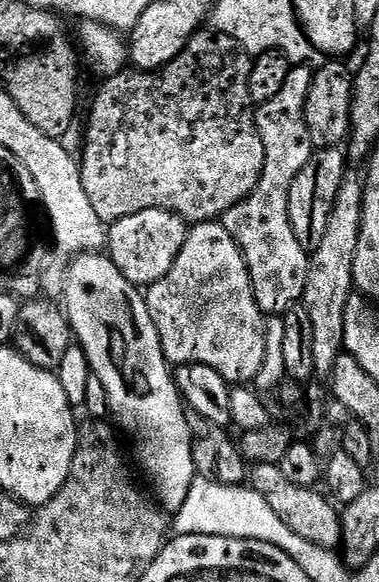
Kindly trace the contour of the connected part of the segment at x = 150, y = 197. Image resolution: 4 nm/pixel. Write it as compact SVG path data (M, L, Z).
M201 29L184 46L182 53L178 53L178 57L174 57L174 61L170 61L165 67L159 67L156 71L125 69L119 75L110 75L103 80L104 84L88 113L88 128L82 131L84 156L81 154L78 159L82 189L86 189L86 197L90 197L90 205L94 205L94 213L98 213L102 222L111 225L122 221L122 217L130 217L146 209L162 209L179 215L192 225L211 223L248 198L248 194L258 185L264 168L264 146L256 128L256 107L250 97L250 69L253 62L253 56L238 41L234 41L234 37L215 29Z

